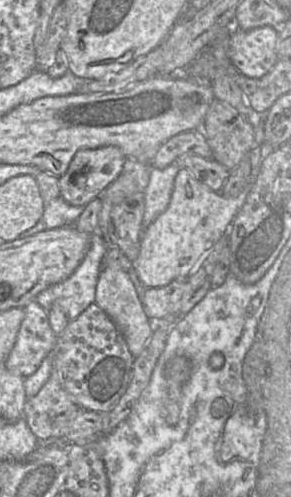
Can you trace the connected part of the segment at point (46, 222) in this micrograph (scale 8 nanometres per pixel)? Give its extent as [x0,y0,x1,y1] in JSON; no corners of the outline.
[22,196,83,238]

